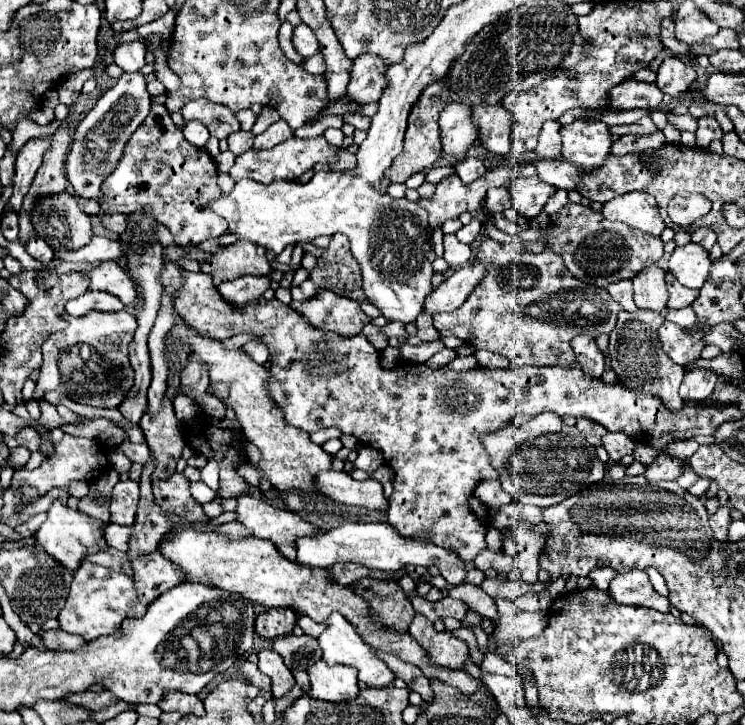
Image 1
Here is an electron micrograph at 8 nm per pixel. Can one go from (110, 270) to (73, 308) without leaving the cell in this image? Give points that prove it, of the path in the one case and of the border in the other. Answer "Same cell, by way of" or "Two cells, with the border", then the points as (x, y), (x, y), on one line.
Two cells, with the border (89, 290), (105, 291), (106, 293), (111, 293), (112, 295), (115, 295), (126, 306), (126, 309)

